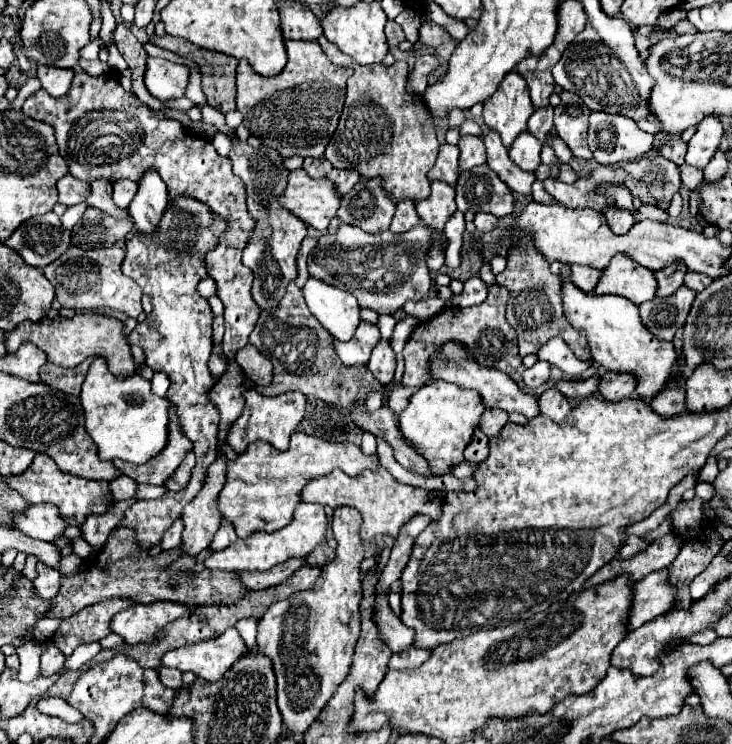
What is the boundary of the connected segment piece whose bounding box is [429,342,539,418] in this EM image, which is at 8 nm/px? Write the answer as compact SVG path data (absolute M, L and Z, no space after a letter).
M445 342L439 352L433 356L433 360L429 360L429 372L433 378L441 378L445 382L453 382L459 384L463 388L473 388L483 396L483 402L489 408L501 408L507 412L519 412L525 414L527 418L535 418L539 414L539 406L537 406L537 396L533 394L523 394L517 386L515 380L511 380L507 374L487 368L483 364L479 364L471 352L467 352L467 348L459 342Z

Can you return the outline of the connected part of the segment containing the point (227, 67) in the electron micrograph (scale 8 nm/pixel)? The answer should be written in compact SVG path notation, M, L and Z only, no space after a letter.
M155 36L151 38L153 44L167 48L175 52L179 48L179 56L193 60L203 74L203 94L207 98L207 104L217 108L221 114L227 114L235 110L235 70L239 60L221 52L201 50L199 46L185 42L181 38L173 36Z

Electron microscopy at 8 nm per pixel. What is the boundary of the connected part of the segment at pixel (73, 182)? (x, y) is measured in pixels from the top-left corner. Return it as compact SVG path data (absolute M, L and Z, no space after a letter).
M65 174L57 182L57 190L59 190L59 202L65 206L73 206L73 204L79 204L87 198L89 182L81 182L81 180L73 178L71 174Z

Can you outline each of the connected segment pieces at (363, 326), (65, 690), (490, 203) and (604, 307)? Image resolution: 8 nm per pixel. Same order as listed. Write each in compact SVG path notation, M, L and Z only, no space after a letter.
M361 320L349 342L339 342L337 338L333 338L333 350L337 352L337 356L345 366L359 366L367 364L369 354L377 342L379 342L379 328L371 322Z
M65 670L65 672L61 672L61 678L53 684L51 692L47 692L45 696L59 696L59 698L67 698L67 696L71 694L71 690L73 690L73 686L75 686L77 678L79 678L79 670Z
M475 166L461 172L457 180L457 210L461 212L491 212L497 218L513 212L513 194L487 166Z
M565 264L561 270L561 296L563 296L563 308L569 324L585 334L593 362L615 372L633 372L637 374L637 394L641 398L651 398L671 376L671 366L677 360L675 348L671 342L657 340L643 328L639 320L639 310L631 300L623 296L603 294L595 296L593 292L583 292L571 282L571 266Z

